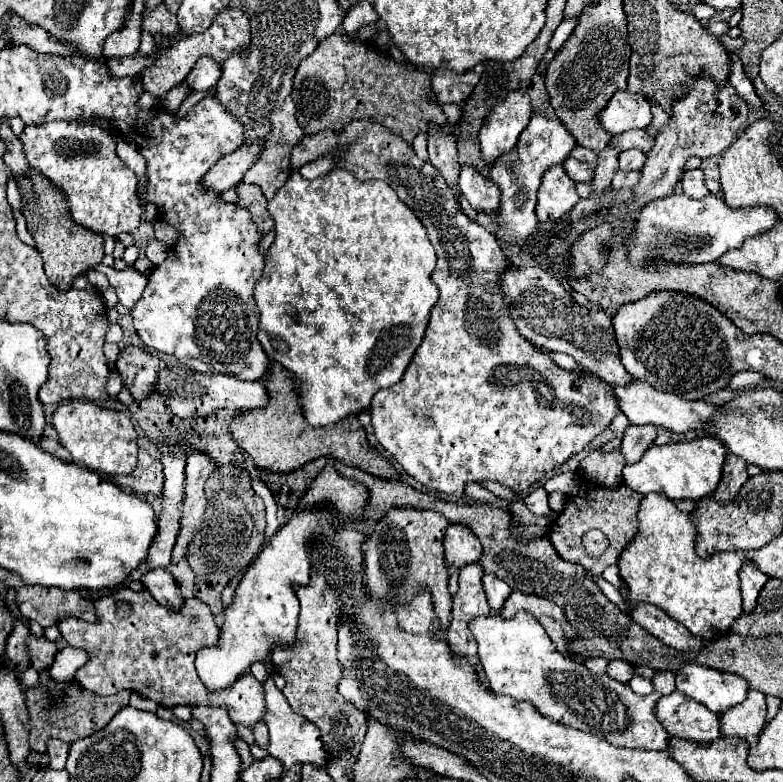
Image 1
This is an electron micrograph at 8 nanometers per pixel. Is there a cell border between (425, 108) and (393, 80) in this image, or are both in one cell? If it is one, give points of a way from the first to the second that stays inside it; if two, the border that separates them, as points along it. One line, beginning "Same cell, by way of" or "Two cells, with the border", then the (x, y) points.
Same cell, by way of (410, 97)

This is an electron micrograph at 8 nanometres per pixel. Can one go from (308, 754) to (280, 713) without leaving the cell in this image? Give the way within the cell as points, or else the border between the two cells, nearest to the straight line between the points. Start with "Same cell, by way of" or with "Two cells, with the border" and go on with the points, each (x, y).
Same cell, by way of (311, 751)

